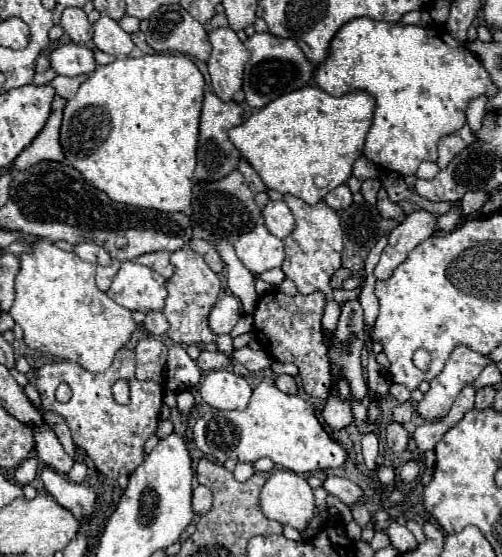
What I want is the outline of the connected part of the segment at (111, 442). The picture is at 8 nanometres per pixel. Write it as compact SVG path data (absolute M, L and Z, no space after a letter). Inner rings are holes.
M121 348L115 356L115 362L101 374L91 374L83 370L75 362L51 362L37 370L37 390L41 394L43 408L61 414L69 430L73 434L73 444L93 460L97 470L109 478L129 475L143 460L143 444L145 440L155 432L159 424L159 408L163 402L163 386L159 382L151 380L137 380L135 378L135 352L129 348ZM127 378L131 382L131 402L127 406L121 406L111 396L111 386L115 380ZM61 382L67 382L71 386L71 400L69 402L57 402L55 390Z

